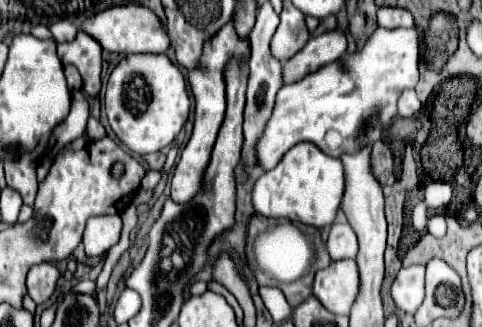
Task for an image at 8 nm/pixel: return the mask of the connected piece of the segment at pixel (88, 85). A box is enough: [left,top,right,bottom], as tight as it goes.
[57,31,103,95]

